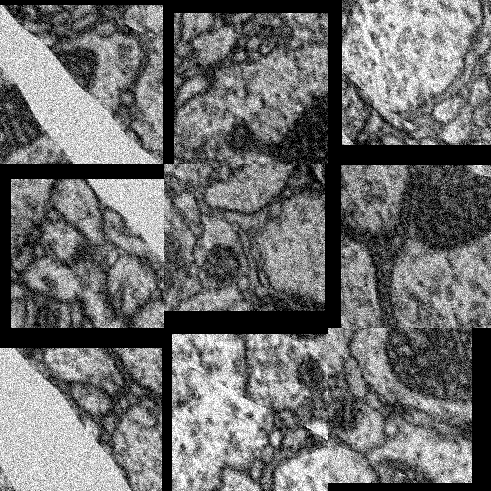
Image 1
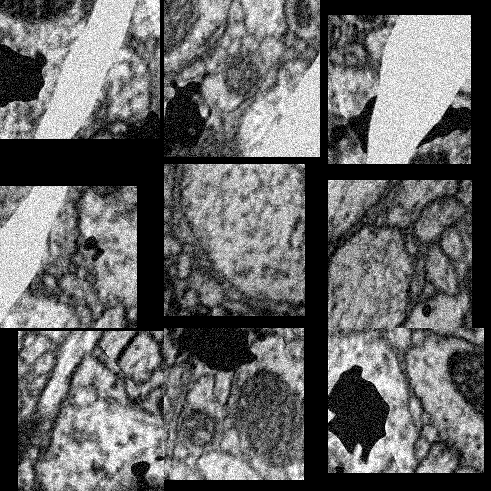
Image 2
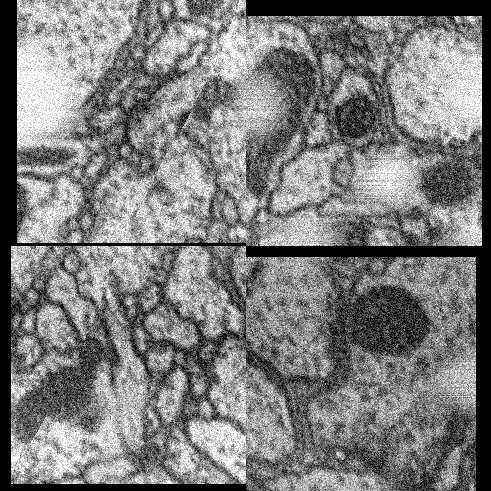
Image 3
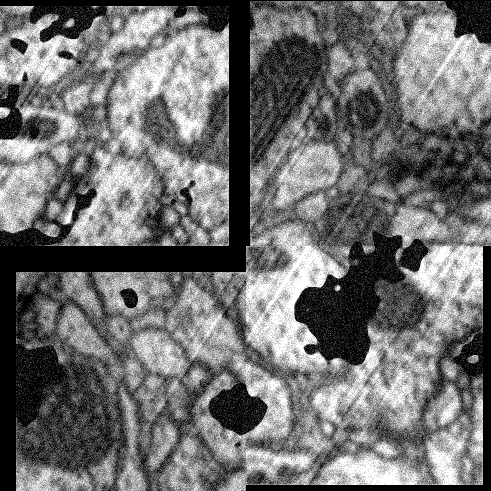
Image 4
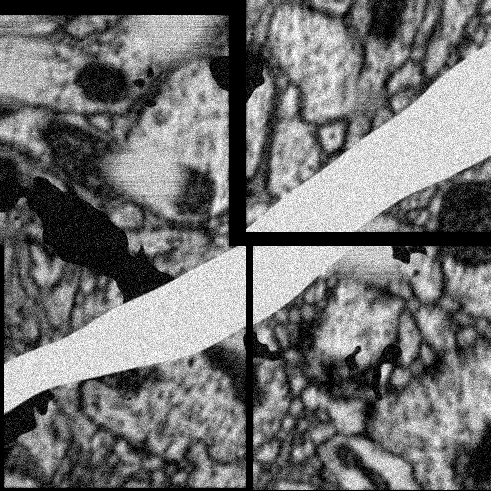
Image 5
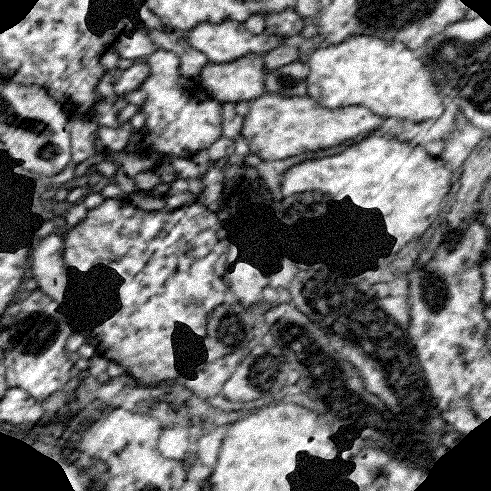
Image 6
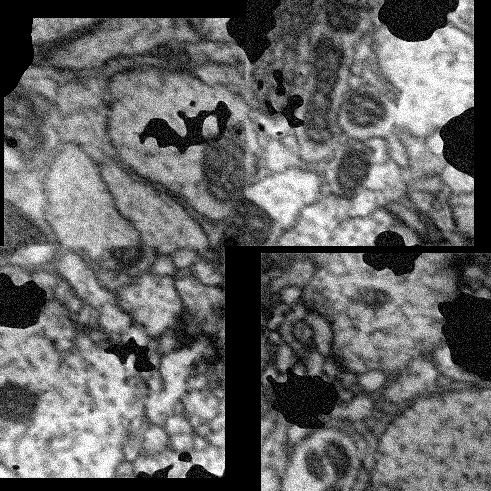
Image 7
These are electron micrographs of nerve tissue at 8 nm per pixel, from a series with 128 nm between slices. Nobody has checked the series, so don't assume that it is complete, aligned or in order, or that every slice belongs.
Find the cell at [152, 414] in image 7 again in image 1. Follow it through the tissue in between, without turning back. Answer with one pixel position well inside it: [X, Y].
[217, 402]

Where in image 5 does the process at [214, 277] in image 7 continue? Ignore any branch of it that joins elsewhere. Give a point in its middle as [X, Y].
[314, 293]

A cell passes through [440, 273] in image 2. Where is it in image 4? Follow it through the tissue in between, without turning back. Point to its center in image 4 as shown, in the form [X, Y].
[166, 436]

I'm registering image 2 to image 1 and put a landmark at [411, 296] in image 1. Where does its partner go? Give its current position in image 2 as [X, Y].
[129, 87]

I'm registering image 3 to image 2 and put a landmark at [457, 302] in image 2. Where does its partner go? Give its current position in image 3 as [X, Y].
[165, 408]

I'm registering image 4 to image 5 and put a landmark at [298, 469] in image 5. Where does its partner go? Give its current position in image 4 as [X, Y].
[69, 90]

